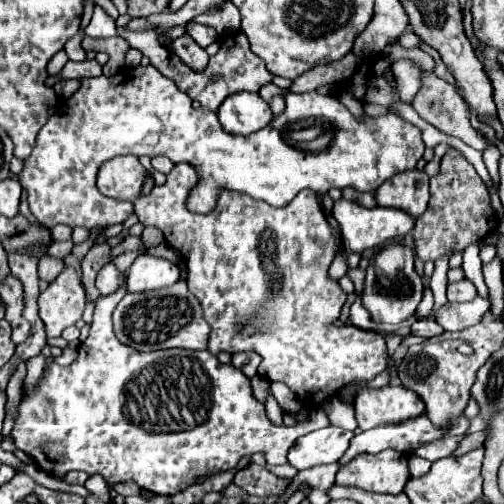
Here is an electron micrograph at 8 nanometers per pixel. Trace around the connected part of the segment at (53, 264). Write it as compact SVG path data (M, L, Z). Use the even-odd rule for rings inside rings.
M43 256L39 260L39 278L45 280L45 282L53 282L53 278L57 274L61 274L63 268L65 268L65 262L63 260L57 260L53 256Z

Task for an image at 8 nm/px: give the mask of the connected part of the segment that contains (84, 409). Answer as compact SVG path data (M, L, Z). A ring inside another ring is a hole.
M125 284L111 296L101 296L97 300L97 306L95 306L95 314L93 314L93 324L91 324L91 334L89 338L79 346L79 358L71 364L71 366L59 366L57 362L49 362L43 370L43 376L37 380L37 384L33 388L23 388L23 396L21 396L21 402L19 402L19 408L17 408L17 418L15 418L15 426L11 430L11 438L13 438L13 444L17 450L25 452L27 456L33 458L33 462L49 476L53 478L59 478L63 480L67 472L71 470L83 470L87 472L89 476L93 474L101 474L105 478L107 484L119 484L119 482L127 482L127 480L133 480L137 482L143 490L149 490L153 494L159 494L159 496L173 496L173 494L179 494L183 492L183 488L191 486L191 484L197 484L197 482L203 482L205 478L217 474L217 472L223 472L223 470L229 470L229 468L235 468L237 462L241 460L241 456L245 454L255 454L255 452L265 452L267 456L267 462L269 464L287 464L287 452L289 448L295 444L297 438L301 438L303 434L309 434L311 430L317 430L317 428L323 428L323 426L329 426L329 418L325 414L323 408L315 408L311 410L311 418L303 424L297 424L297 426L275 426L267 414L265 414L265 406L261 402L257 402L251 394L251 384L249 384L249 378L243 376L243 372L239 372L237 368L233 368L231 364L221 364L217 360L217 356L213 356L209 350L201 350L201 352L195 352L195 350L185 350L185 348L169 348L169 350L155 350L155 352L137 352L133 350L131 346L125 346L121 344L117 338L115 338L115 332L113 332L113 324L111 324L111 314L115 310L115 306L119 304L119 300L125 296Z

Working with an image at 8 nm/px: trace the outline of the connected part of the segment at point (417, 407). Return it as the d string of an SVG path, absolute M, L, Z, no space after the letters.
M385 386L381 390L365 388L355 396L353 408L361 430L381 424L401 424L425 412L423 400L403 386Z

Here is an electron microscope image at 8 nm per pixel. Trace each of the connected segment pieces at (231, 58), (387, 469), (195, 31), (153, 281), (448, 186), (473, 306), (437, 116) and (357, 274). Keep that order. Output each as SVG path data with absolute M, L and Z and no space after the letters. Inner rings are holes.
M119 28L117 32L121 38L125 38L129 42L131 48L141 50L151 60L151 66L155 66L163 76L171 78L179 90L183 90L191 100L197 100L203 108L209 108L209 110L217 110L221 106L221 102L235 92L259 92L259 88L269 84L273 78L273 74L265 68L261 58L257 58L251 52L247 36L243 32L225 36L225 40L221 40L223 44L221 44L219 54L211 56L211 60L203 72L193 72L191 68L187 68L171 50L159 46L159 42L157 42L159 36L155 36L151 32L129 32L125 28Z
M383 450L379 454L363 454L341 466L337 472L337 484L355 486L369 492L399 494L411 478L407 466L407 454L397 450Z
M193 20L185 26L185 34L189 34L201 48L207 48L211 42L217 40L217 32L213 28L201 26L201 24L193 22Z
M141 254L127 272L127 290L129 292L159 290L175 284L177 280L179 280L177 264L151 254Z
M449 148L441 158L439 174L431 178L429 208L415 220L413 240L417 256L427 262L445 254L461 254L469 244L479 242L491 234L491 230L497 230L497 226L499 220L491 208L491 198L483 180L459 150Z
M477 296L471 302L465 304L445 304L439 310L433 310L435 320L445 328L445 330L463 330L469 326L479 324L481 316L491 308L489 300Z
M423 72L423 86L421 86L421 90L417 92L417 96L413 100L413 108L419 112L419 116L423 120L433 124L437 130L441 130L447 136L455 136L455 138L463 140L465 144L473 146L479 152L483 152L489 144L495 144L493 140L489 140L487 136L481 136L471 126L471 112L469 112L467 104L463 102L463 98L457 94L457 90L451 84L447 84L445 80L437 78L433 72Z
M357 268L357 270L349 270L347 276L349 276L349 278L353 280L353 284L355 284L355 294L357 294L357 298L361 298L363 286L365 286L365 272L363 272L361 268Z

